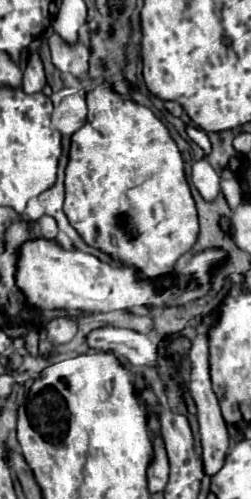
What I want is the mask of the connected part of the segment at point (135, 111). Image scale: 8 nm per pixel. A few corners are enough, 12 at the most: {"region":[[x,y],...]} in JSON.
{"region":[[110,82],[72,134],[64,212],[140,278],[198,238],[184,162]]}

